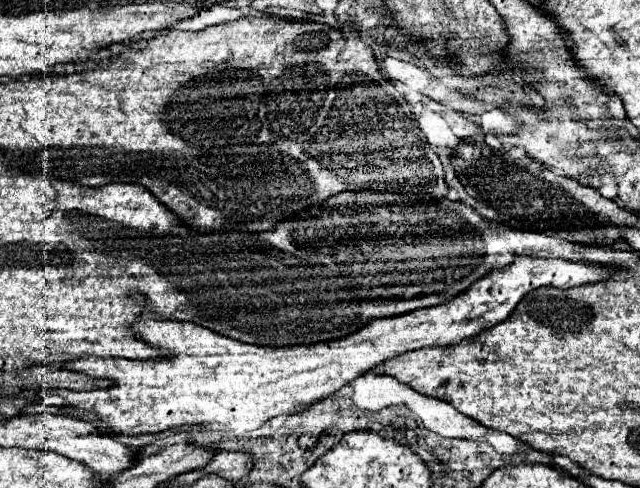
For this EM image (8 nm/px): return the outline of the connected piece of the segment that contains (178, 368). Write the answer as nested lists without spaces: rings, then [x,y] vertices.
[[[515,256],[511,264],[481,276],[465,292],[453,296],[445,304],[419,308],[399,316],[375,318],[353,334],[329,342],[317,342],[317,346],[249,346],[197,326],[195,322],[183,324],[141,318],[131,324],[135,338],[157,350],[169,350],[169,356],[159,360],[95,356],[69,360],[65,366],[71,366],[73,372],[111,380],[111,386],[91,392],[40,388],[35,392],[39,399],[59,395],[69,403],[69,408],[95,414],[111,430],[115,440],[155,436],[167,430],[185,430],[191,432],[195,440],[205,442],[213,442],[221,436],[243,436],[257,430],[273,416],[293,414],[303,406],[321,402],[389,358],[425,346],[453,346],[465,338],[473,338],[477,332],[503,322],[531,290],[541,286],[573,288],[593,284],[611,278],[615,272],[617,268],[589,262]]]

